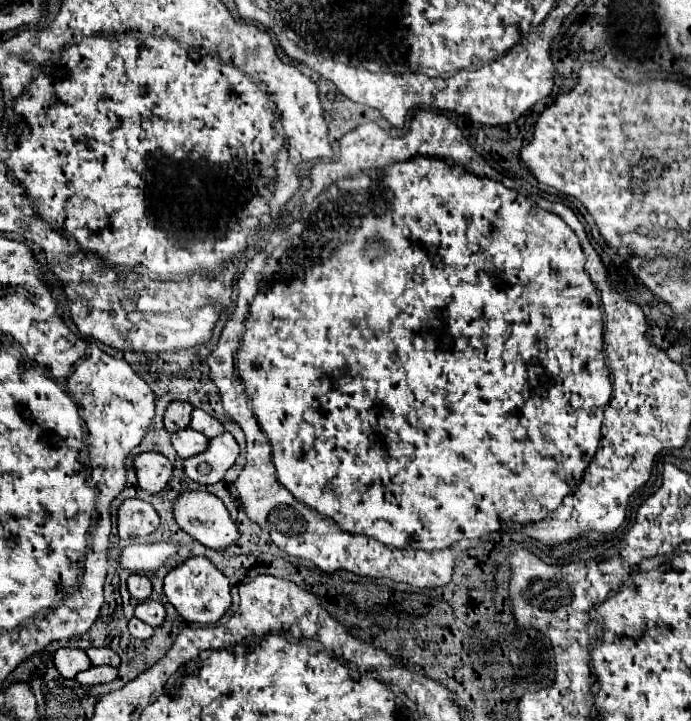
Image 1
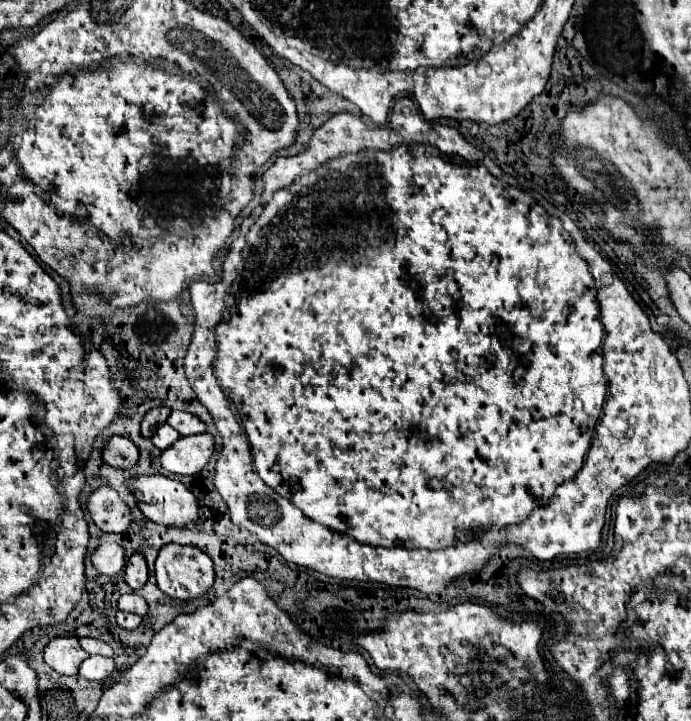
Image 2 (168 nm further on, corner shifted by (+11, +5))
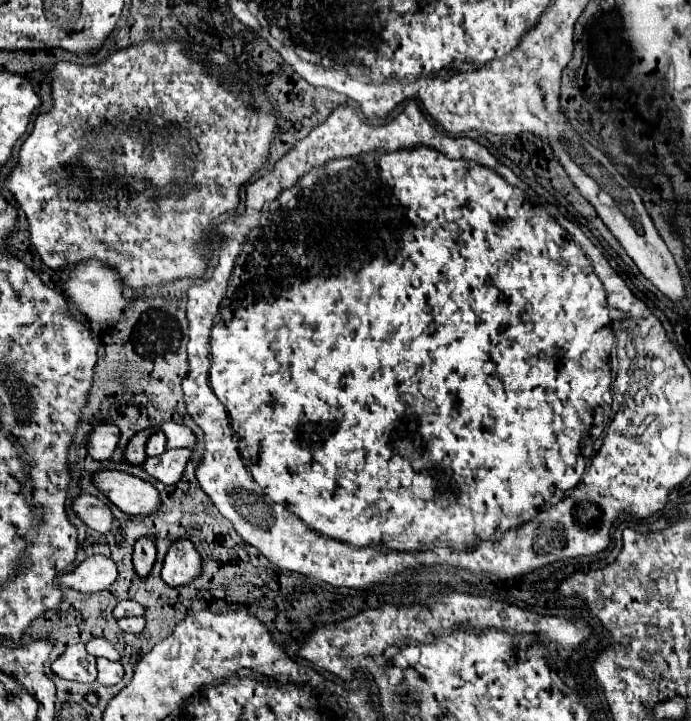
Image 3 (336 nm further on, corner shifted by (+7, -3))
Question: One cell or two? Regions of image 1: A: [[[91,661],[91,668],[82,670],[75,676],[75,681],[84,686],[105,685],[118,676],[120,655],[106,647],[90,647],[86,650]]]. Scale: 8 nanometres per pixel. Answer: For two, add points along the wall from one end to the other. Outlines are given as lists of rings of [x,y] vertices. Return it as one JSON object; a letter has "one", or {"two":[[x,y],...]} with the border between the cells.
{"A":{"two":[[91,665],[108,664],[118,668]]}}

